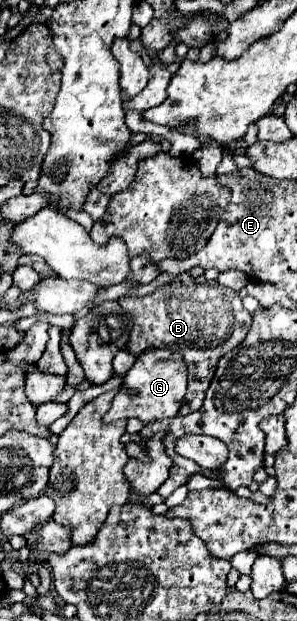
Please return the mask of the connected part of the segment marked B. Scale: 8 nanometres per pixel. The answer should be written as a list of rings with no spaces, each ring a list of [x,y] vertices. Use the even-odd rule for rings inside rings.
[[[187,272],[177,276],[171,284],[157,288],[153,294],[139,298],[119,298],[123,310],[133,316],[133,330],[127,342],[131,354],[143,352],[149,346],[179,352],[185,360],[189,386],[183,398],[179,416],[197,412],[203,406],[205,392],[215,374],[215,366],[223,354],[241,344],[251,326],[251,314],[243,308],[241,298],[235,290],[221,286],[217,280],[207,280],[205,276],[191,278]]]

